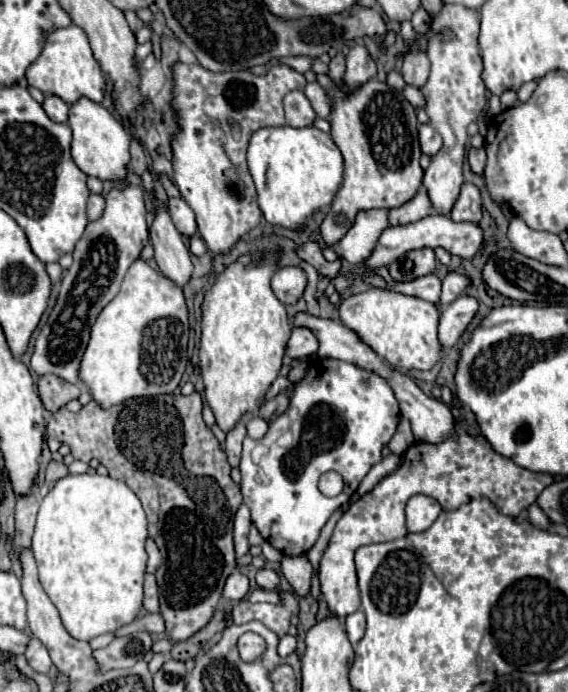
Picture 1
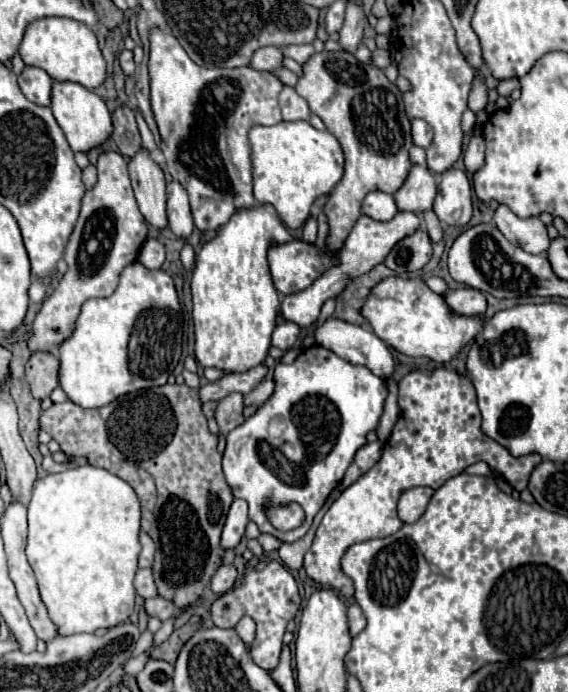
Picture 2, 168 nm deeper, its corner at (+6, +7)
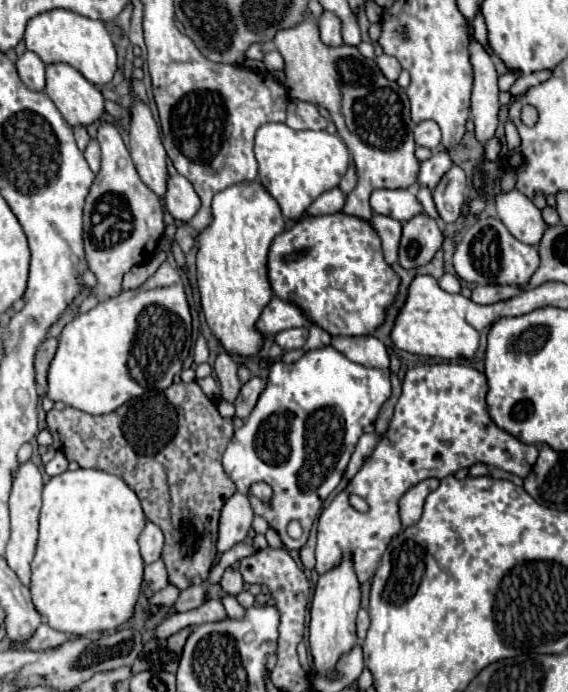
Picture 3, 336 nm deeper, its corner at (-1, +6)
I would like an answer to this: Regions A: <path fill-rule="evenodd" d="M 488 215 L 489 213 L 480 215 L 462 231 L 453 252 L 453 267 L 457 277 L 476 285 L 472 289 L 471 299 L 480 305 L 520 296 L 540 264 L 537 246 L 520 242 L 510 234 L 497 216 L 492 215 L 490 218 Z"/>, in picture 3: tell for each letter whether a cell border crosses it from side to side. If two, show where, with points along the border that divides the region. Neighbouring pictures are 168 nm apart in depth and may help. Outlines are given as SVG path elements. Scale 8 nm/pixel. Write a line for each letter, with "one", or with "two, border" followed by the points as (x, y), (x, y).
A: two, border (476, 285), (486, 283), (512, 284), (524, 289)

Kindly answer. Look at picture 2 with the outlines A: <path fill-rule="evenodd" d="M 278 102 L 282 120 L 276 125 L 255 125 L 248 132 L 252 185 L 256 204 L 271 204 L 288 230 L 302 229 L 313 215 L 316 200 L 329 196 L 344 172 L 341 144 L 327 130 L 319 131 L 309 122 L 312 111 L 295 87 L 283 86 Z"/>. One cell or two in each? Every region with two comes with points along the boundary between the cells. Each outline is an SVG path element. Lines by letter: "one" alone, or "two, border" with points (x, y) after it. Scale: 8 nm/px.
A: two, border (281, 120), (295, 120), (308, 120)

